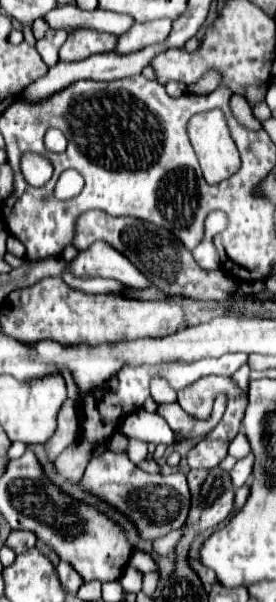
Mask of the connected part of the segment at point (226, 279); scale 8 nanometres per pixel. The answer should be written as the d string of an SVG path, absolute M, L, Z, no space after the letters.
M86 211L78 217L74 229L72 245L76 249L86 249L94 241L106 241L124 257L128 257L134 267L138 267L150 281L166 297L184 297L196 301L208 299L226 299L234 291L234 281L222 269L218 271L204 271L194 261L192 253L174 237L168 229L162 229L154 223L136 219L136 217L112 217L102 211Z

